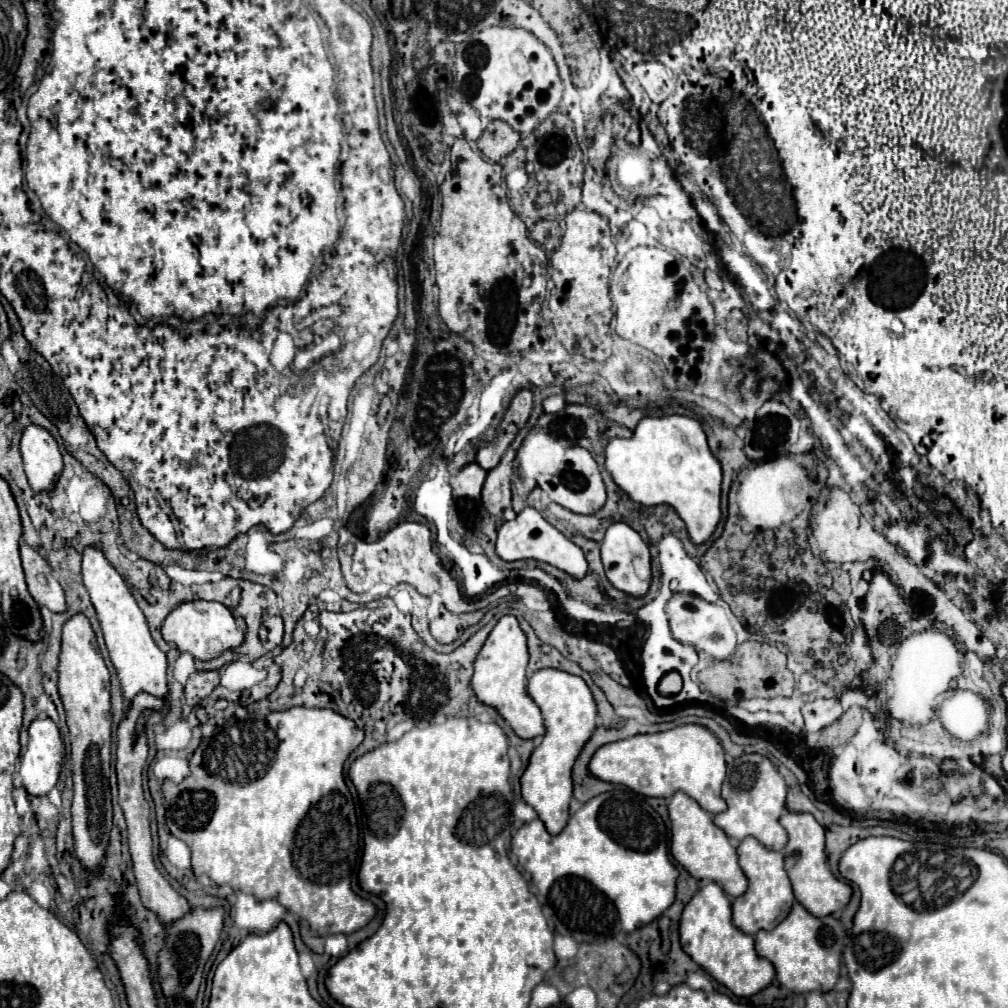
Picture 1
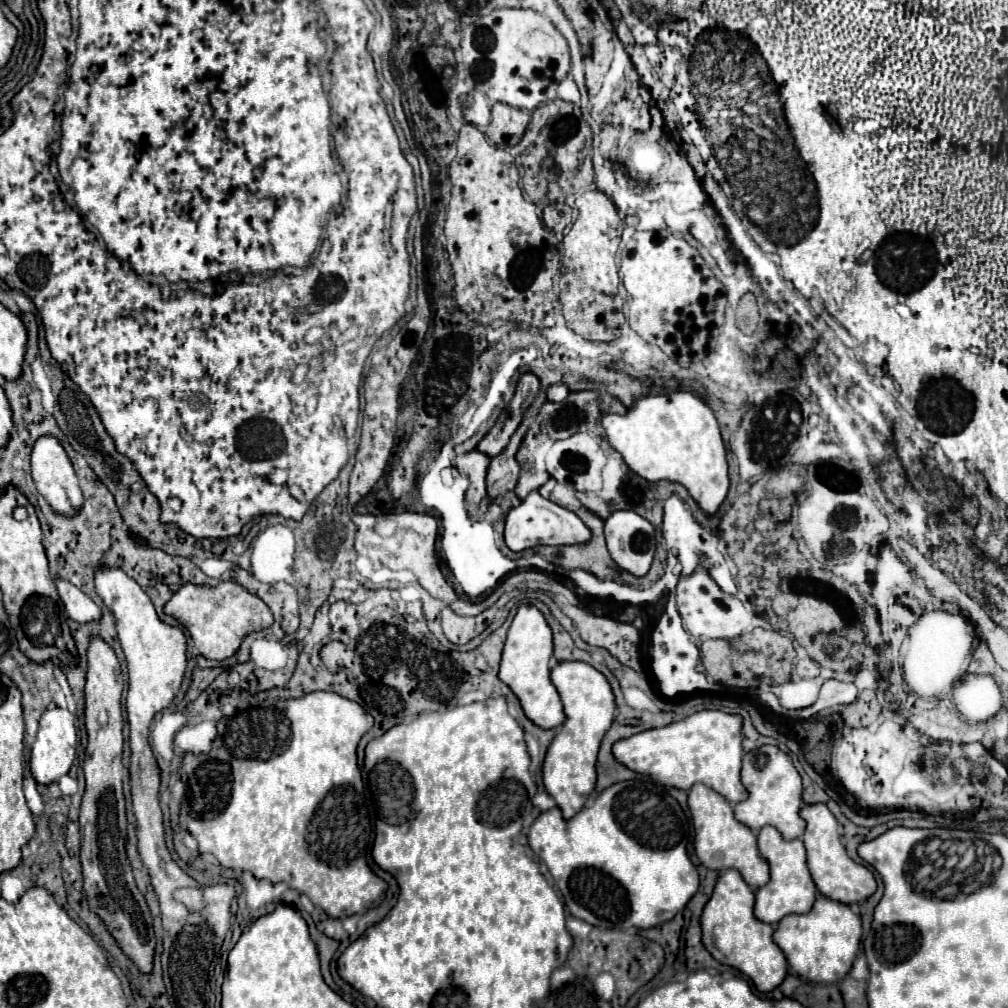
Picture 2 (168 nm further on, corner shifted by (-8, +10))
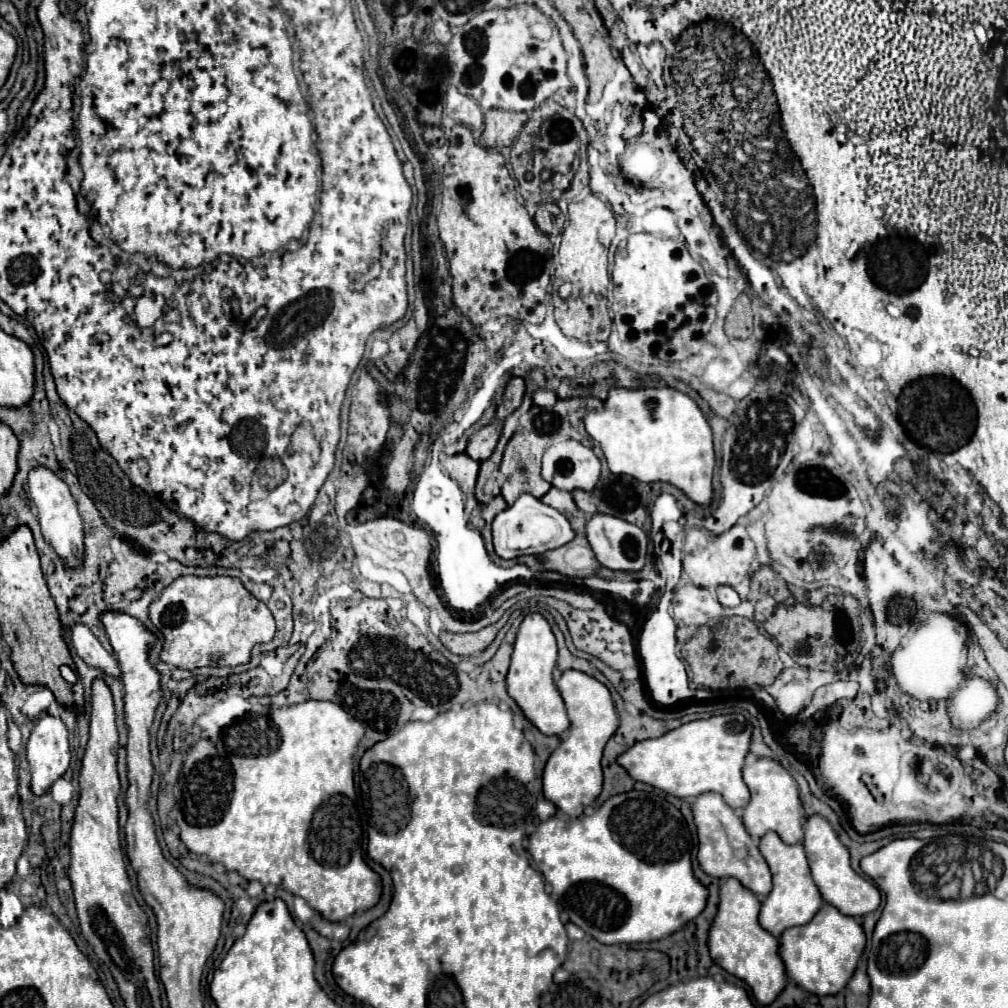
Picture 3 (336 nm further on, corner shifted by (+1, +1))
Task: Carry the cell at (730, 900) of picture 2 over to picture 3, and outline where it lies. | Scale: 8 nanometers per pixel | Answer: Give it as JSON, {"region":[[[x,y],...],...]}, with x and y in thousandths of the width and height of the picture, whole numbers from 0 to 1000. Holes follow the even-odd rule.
{"region":[[[721,872],[715,876],[715,894],[709,916],[703,924],[703,945],[705,951],[715,957],[721,965],[737,971],[753,997],[765,997],[771,987],[781,977],[779,957],[773,949],[773,932],[767,930],[753,918],[755,892],[735,878],[731,872]]]}

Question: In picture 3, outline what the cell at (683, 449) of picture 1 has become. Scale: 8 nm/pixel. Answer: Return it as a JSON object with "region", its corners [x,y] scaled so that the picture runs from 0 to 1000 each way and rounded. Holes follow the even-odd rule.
{"region":[[[606,384],[602,396],[598,398],[598,406],[582,408],[578,420],[582,430],[596,441],[606,469],[626,471],[638,479],[660,477],[676,485],[684,495],[688,495],[693,501],[705,499],[707,493],[705,473],[709,463],[707,432],[695,406],[684,392],[668,384],[640,384],[640,386]]]}

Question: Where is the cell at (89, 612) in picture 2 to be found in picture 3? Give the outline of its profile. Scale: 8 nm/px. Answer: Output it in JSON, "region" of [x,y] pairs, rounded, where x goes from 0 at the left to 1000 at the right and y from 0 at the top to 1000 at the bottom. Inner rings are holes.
{"region":[[[76,618],[72,622],[72,626],[70,626],[70,636],[72,636],[72,642],[74,642],[76,650],[86,660],[96,662],[102,668],[106,668],[106,670],[110,670],[110,672],[114,672],[114,674],[120,676],[120,666],[116,662],[114,652],[102,644],[102,640],[94,634],[94,630],[86,622],[82,622],[80,618]]]}

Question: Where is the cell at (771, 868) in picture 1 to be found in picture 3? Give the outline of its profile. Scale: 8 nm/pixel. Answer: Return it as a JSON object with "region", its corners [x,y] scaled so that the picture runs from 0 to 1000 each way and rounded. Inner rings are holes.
{"region":[[[763,824],[753,836],[753,844],[761,852],[761,858],[765,860],[765,866],[767,866],[767,884],[765,884],[765,888],[759,890],[759,894],[755,898],[753,916],[759,924],[763,924],[765,928],[769,928],[773,932],[779,922],[803,916],[809,910],[809,906],[814,902],[816,890],[811,882],[809,874],[805,872],[805,862],[803,862],[801,850],[799,850],[797,836],[781,838],[775,834],[775,830],[771,826]]]}

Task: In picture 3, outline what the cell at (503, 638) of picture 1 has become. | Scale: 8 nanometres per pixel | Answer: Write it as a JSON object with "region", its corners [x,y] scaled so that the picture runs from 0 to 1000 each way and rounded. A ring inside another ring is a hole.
{"region":[[[527,608],[519,614],[513,626],[511,646],[503,668],[503,686],[519,703],[523,713],[527,713],[529,719],[541,729],[557,729],[566,719],[559,691],[549,674],[551,664],[553,664],[553,634],[549,630],[549,624],[537,608]]]}

